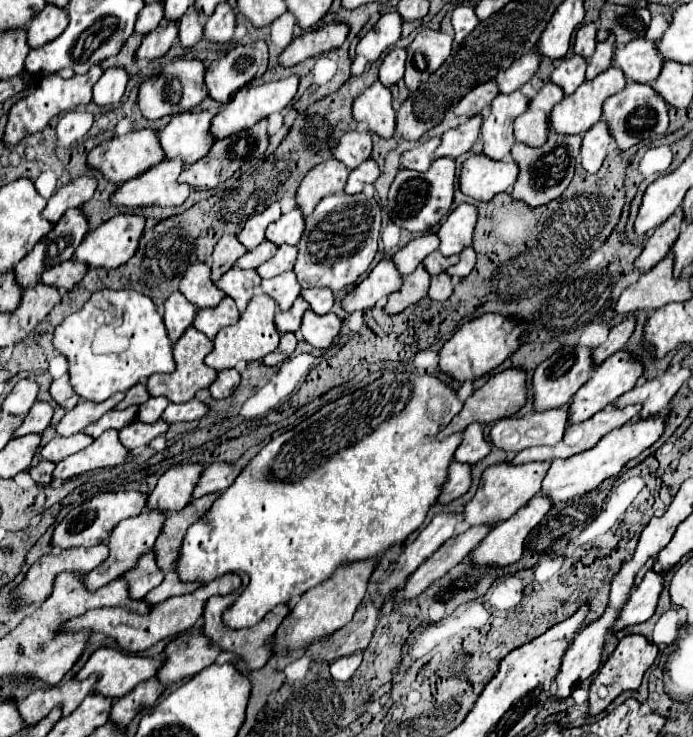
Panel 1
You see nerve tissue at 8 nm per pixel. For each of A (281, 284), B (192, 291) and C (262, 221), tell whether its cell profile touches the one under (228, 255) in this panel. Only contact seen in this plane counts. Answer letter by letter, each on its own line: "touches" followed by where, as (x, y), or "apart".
A: apart
B: touches (210, 273)
C: touches (241, 244)

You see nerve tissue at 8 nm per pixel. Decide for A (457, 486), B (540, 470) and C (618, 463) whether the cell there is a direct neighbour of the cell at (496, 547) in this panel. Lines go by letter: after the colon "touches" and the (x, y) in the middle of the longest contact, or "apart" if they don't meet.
A: apart
B: touches (517, 510)
C: touches (548, 497)

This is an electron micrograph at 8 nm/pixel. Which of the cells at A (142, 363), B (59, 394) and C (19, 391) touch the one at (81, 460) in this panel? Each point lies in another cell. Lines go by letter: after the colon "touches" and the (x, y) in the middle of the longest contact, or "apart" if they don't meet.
A: apart
B: apart
C: apart

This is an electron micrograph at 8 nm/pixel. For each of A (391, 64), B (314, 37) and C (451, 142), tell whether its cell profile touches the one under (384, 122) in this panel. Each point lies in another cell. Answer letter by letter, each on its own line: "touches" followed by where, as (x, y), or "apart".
A: touches (383, 83)
B: apart
C: apart

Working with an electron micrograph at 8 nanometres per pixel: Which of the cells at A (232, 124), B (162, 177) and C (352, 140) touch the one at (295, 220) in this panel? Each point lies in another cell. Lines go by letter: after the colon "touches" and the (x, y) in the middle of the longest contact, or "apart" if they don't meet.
A: apart
B: apart
C: apart

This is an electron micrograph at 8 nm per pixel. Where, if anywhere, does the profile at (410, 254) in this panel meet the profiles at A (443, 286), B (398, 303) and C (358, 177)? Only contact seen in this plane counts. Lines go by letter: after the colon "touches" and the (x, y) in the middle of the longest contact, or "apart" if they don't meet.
A: apart
B: touches (412, 271)
C: apart

